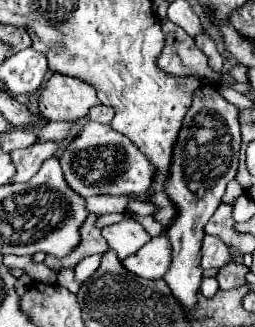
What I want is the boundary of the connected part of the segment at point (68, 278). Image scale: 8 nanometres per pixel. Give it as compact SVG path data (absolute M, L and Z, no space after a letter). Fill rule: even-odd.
M64 268L64 270L60 270L58 272L58 284L60 286L64 286L64 288L68 288L68 290L72 290L74 294L80 290L80 286L82 286L82 282L78 282L76 278L74 278L74 268Z

